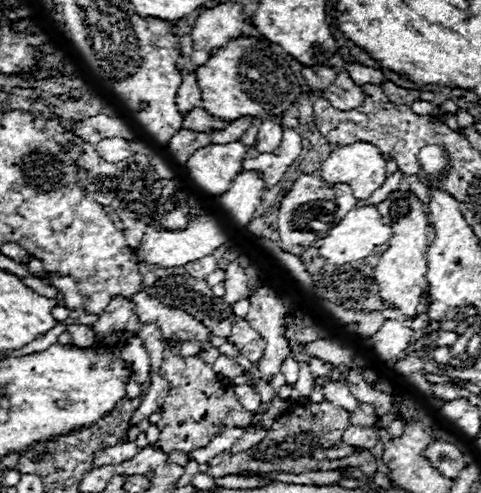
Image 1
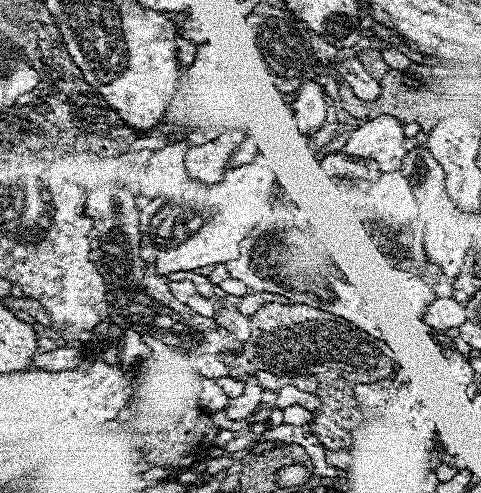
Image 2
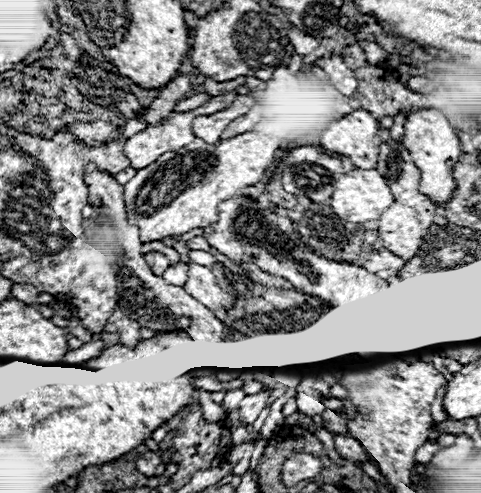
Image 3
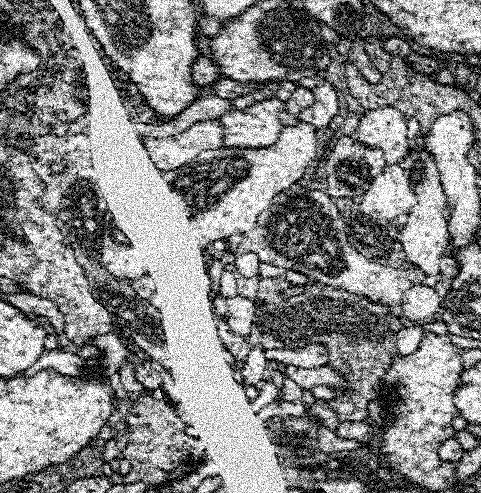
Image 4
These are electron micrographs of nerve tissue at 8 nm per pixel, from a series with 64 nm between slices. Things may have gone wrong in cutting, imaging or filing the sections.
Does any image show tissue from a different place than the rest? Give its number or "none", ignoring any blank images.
none

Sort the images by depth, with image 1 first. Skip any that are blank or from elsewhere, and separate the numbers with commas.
1, 4, 2, 3

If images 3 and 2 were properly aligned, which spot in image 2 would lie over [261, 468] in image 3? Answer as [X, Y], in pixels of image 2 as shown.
[247, 473]

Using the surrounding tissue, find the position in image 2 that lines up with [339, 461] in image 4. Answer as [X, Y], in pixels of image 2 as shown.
[330, 488]

